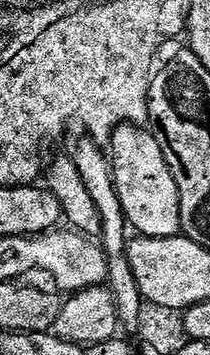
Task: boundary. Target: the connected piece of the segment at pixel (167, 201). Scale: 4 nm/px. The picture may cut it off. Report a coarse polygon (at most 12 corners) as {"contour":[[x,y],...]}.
{"contour":[[148,128],[108,143],[126,222],[143,237],[181,233],[175,175]]}

